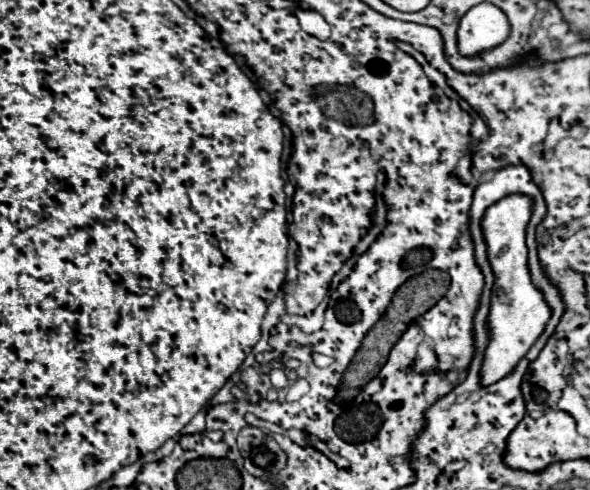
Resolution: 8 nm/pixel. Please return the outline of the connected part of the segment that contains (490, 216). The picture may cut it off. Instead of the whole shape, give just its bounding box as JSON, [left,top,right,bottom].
[480,195,550,387]

